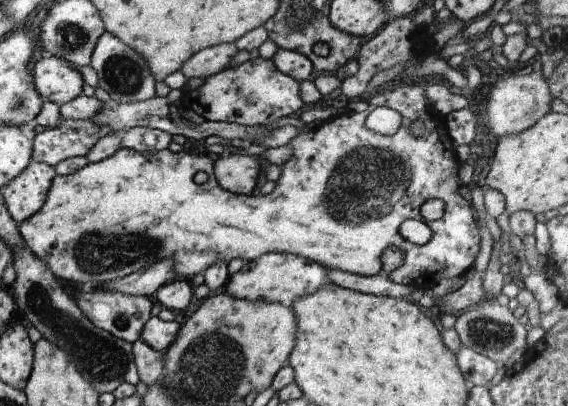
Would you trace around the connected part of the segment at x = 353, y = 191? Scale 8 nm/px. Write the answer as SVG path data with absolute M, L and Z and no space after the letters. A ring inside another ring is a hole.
M401 85L393 91L379 93L369 99L369 107L365 113L351 113L348 116L337 117L325 122L319 122L310 133L301 131L288 145L293 147L293 156L282 167L282 175L279 177L278 186L270 195L262 195L261 197L243 196L242 194L233 194L222 189L214 177L214 166L216 158L209 156L207 153L203 155L193 155L187 151L181 150L179 153L172 153L168 148L153 152L137 152L128 148L120 148L115 154L111 155L104 161L88 164L75 174L69 176L56 176L53 179L51 191L47 195L47 200L43 208L35 213L29 220L23 221L18 225L20 237L27 245L27 249L31 251L38 259L41 259L50 271L57 277L59 281L67 280L75 283L82 283L85 286L96 286L105 284L124 276L141 272L151 268L154 264L162 260L172 260L173 270L176 272L175 279L183 278L191 281L199 273L205 272L211 265L219 261L229 262L232 259L239 258L247 262L253 262L260 256L268 252L280 252L283 254L292 254L303 257L319 263L321 266L329 270L338 269L344 272L354 273L360 276L371 277L378 275L382 271L381 255L385 249L390 246L396 246L404 252L405 260L403 265L392 272L390 279L395 284L407 285L410 287L421 287L423 290L431 290L437 285L441 279L447 279L457 276L464 276L475 262L480 250L480 227L478 226L475 212L469 203L460 195L460 180L457 177L457 162L454 157L455 145L449 138L446 129L445 115L437 113L427 103L424 95L423 87L419 85ZM389 106L394 107L402 116L402 123L397 133L391 136L381 136L365 128L366 118L371 111L377 107ZM412 124L417 127L422 125L424 130L421 133L412 132ZM429 199L441 199L444 204L444 215L436 221L422 221L431 229L432 235L430 241L425 245L412 245L409 241L405 241L399 234L399 227L404 220L408 218L421 220L420 207Z

